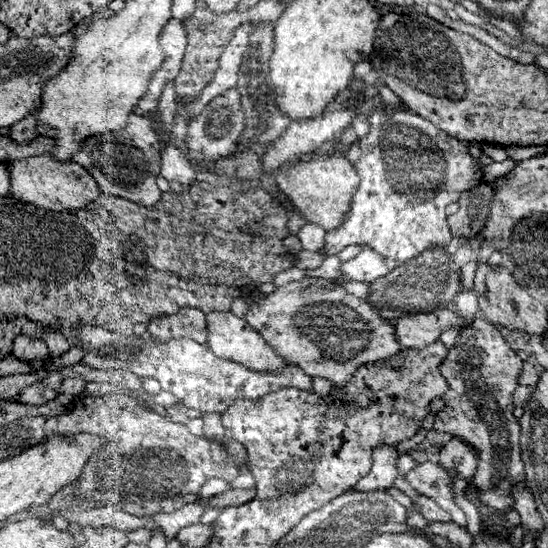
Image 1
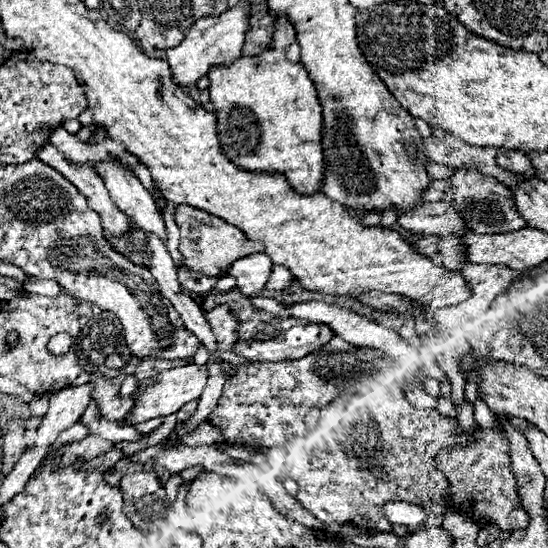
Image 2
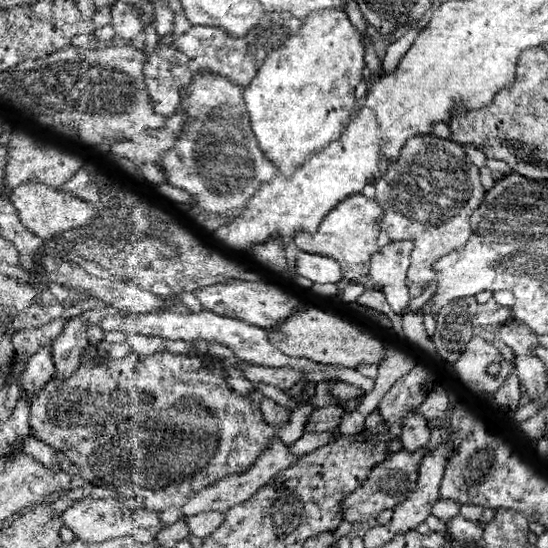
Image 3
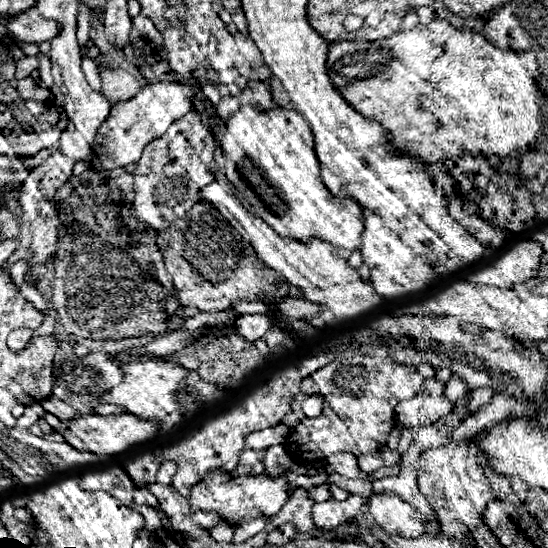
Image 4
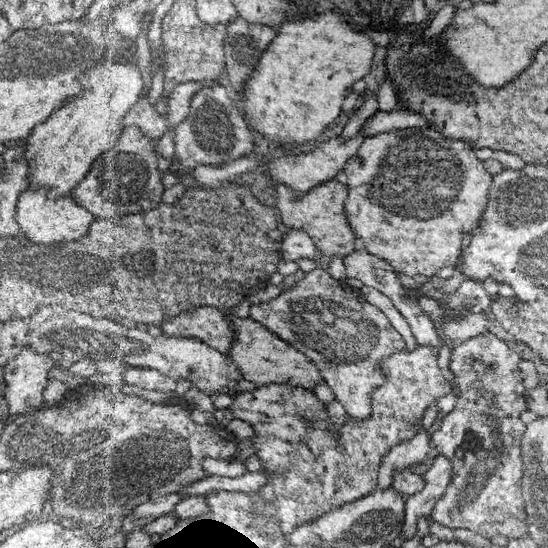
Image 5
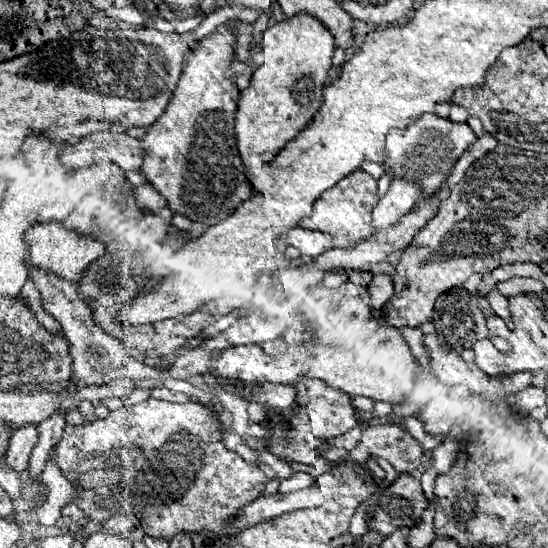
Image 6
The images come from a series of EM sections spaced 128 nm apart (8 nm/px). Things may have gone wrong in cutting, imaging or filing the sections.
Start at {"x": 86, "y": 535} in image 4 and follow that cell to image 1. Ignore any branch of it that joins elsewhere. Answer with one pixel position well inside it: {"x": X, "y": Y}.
{"x": 482, "y": 373}

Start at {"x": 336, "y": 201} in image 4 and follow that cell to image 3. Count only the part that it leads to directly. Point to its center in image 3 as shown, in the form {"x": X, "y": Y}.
{"x": 307, "y": 89}

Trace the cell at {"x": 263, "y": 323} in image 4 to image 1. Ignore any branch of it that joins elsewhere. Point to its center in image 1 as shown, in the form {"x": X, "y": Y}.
{"x": 313, "y": 238}

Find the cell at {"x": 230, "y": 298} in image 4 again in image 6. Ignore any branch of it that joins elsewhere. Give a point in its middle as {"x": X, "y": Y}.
{"x": 347, "y": 213}

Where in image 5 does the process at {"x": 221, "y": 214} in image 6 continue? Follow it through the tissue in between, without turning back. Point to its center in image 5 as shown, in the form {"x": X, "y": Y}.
{"x": 217, "y": 132}

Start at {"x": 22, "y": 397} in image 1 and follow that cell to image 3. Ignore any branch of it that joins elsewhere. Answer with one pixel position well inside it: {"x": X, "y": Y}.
{"x": 40, "y": 370}

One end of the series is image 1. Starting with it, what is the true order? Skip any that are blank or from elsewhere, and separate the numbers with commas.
1, 5, 3, 6, 2, 4

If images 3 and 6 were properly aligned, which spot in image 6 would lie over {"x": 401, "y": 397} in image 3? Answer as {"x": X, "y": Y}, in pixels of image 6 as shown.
{"x": 387, "y": 426}

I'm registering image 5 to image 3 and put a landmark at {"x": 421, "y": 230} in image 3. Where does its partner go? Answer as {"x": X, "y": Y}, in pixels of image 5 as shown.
{"x": 411, "y": 225}

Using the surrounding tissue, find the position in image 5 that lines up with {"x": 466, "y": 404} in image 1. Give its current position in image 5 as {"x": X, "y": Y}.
{"x": 463, "y": 402}

